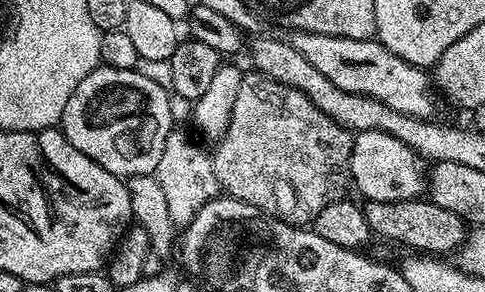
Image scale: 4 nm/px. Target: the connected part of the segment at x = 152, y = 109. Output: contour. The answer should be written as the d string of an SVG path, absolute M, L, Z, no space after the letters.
M99 65L68 96L60 129L72 148L84 152L84 156L118 178L153 174L160 156L164 156L164 144L176 126L169 108L170 97L167 87L148 80L135 69Z

